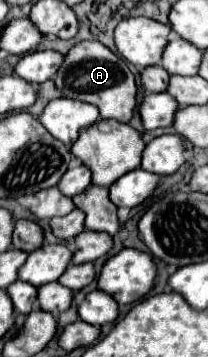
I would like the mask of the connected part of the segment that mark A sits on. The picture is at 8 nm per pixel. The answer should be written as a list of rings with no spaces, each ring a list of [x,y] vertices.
[[[81,41],[65,55],[65,61],[55,75],[55,85],[63,91],[65,97],[95,105],[101,111],[103,119],[129,123],[137,105],[135,77],[129,71],[127,61],[97,41]]]

